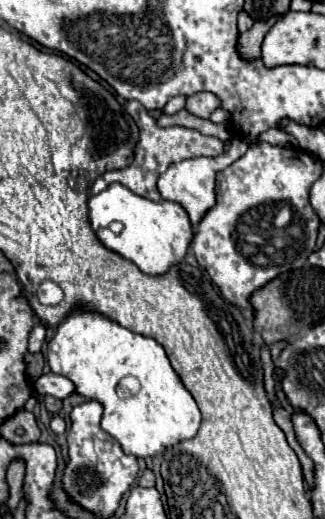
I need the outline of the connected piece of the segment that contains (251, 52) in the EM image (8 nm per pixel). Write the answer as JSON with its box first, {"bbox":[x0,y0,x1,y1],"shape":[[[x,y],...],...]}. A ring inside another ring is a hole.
{"bbox":[236,21,274,61],"shape":[[[258,21],[254,23],[254,27],[246,33],[242,33],[236,41],[236,53],[240,55],[240,59],[244,61],[254,61],[260,57],[260,43],[264,39],[264,35],[268,33],[268,29],[272,27],[274,21]]]}

